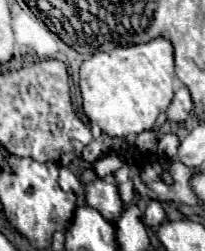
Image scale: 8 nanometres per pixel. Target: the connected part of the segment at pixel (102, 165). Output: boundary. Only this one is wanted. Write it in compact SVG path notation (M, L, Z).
M111 152L111 154L99 158L99 160L93 164L93 172L95 172L97 178L107 178L107 176L113 176L123 164L125 164L125 162L123 162L115 152Z

